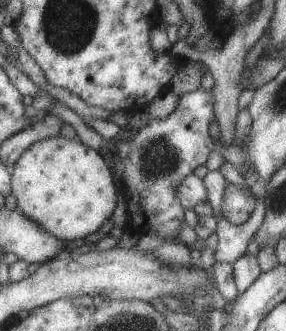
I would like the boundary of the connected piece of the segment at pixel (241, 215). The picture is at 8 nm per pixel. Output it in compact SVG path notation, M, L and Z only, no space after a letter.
M226 181L221 211L232 225L239 226L248 221L256 204L257 199L249 189Z

